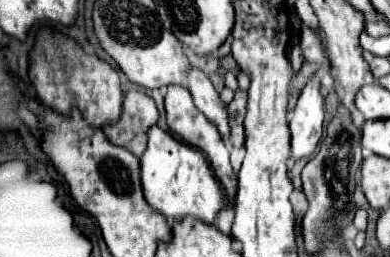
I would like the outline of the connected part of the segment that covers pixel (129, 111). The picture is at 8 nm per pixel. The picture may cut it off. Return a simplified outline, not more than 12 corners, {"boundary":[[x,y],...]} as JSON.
{"boundary":[[126,92],[116,124],[102,132],[134,156],[146,150],[146,130],[158,110],[144,92]]}

